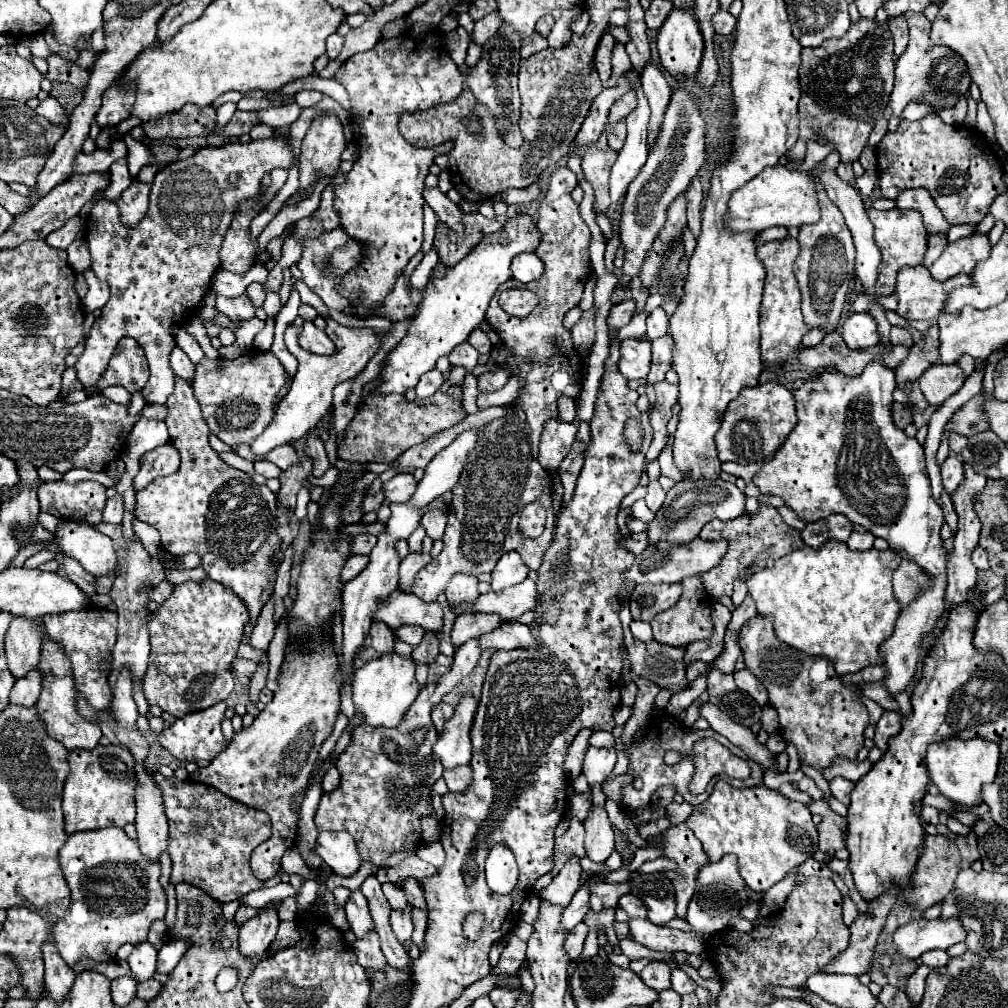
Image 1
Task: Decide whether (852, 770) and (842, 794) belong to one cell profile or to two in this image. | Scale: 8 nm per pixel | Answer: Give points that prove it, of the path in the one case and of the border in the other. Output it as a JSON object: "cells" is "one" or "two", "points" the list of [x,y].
{"cells":"two","points":[[829,782],[832,781],[834,777],[840,776],[844,779],[847,779],[848,781],[852,781],[852,783],[855,784]]}

